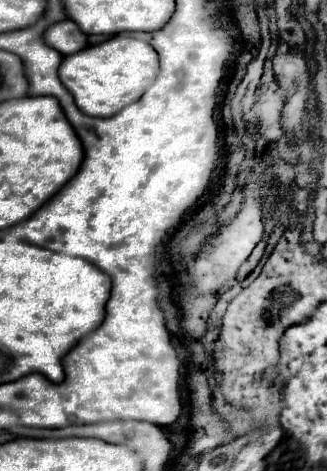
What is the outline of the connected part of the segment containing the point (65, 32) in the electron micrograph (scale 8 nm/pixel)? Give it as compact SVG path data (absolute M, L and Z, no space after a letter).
M60 21L60 23L52 25L46 31L44 39L50 47L56 47L56 51L60 51L62 55L78 53L78 51L86 49L86 45L88 45L86 33L74 21Z

